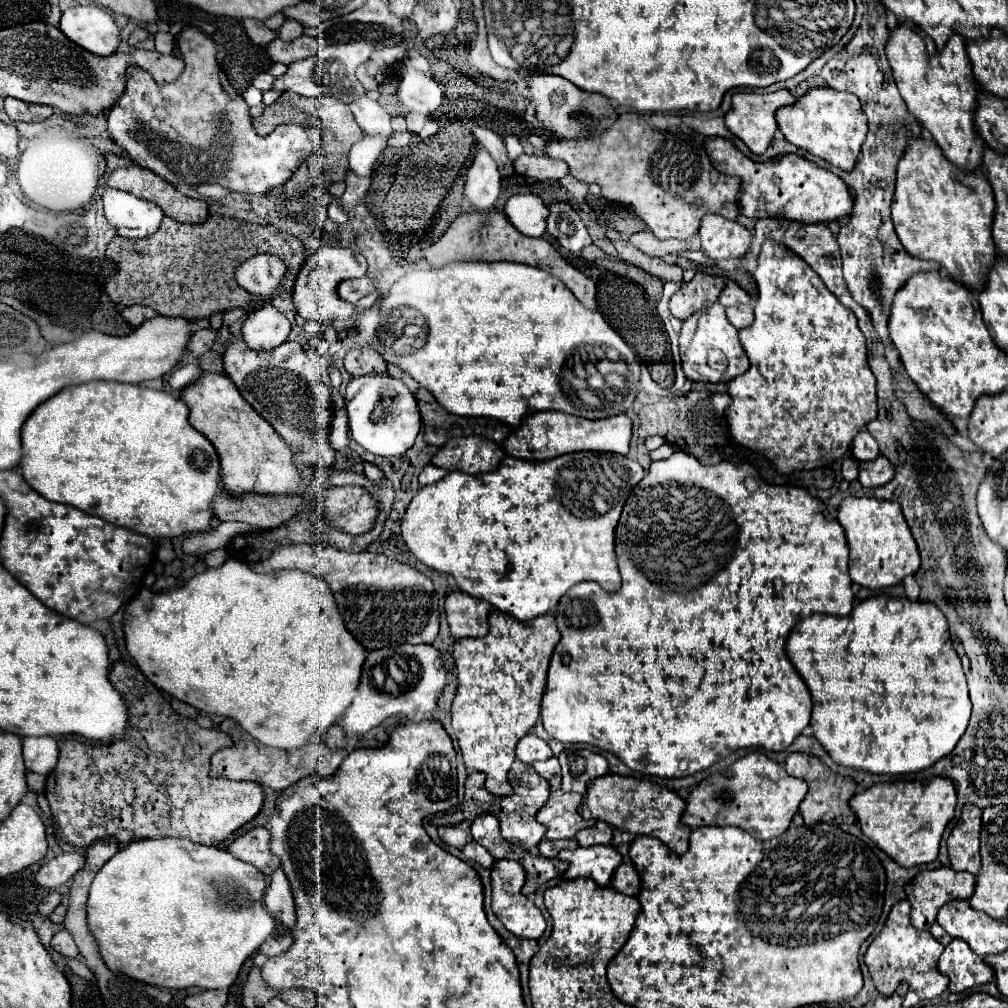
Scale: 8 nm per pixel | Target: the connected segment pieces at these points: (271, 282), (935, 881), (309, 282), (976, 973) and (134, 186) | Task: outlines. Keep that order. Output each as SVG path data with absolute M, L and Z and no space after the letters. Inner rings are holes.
M256 255L246 259L244 265L236 269L236 281L252 295L270 297L272 289L282 281L284 273L286 265L278 257Z
M938 867L938 869L926 869L926 871L920 871L906 887L906 899L910 901L912 905L912 927L922 931L922 929L930 929L936 921L936 913L942 905L950 903L950 901L956 901L956 899L968 899L972 893L974 893L974 877L966 871L958 873L958 871L952 871L950 867Z
M322 245L314 255L306 259L306 263L302 265L298 273L294 293L292 293L292 301L296 305L298 315L306 321L318 321L318 323L334 321L334 319L342 319L342 321L352 319L356 315L356 307L348 301L342 301L336 293L336 287L344 279L364 277L366 269L368 269L366 259L360 253L354 253L352 249Z
M954 939L938 959L938 971L948 975L950 993L962 993L970 987L992 983L994 969L980 959L966 941Z
M106 155L106 161L108 161L108 171L110 171L108 181L106 181L108 187L118 189L118 191L128 191L140 199L152 201L164 211L164 215L168 215L180 223L204 223L208 219L208 203L204 199L192 199L192 197L182 195L176 187L164 183L162 177L158 177L156 173L152 173L136 163L128 163L124 157Z

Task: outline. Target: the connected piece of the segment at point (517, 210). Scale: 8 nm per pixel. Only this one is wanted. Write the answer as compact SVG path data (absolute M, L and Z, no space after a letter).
M514 195L506 201L504 215L508 221L528 237L542 237L546 229L548 207L538 195Z

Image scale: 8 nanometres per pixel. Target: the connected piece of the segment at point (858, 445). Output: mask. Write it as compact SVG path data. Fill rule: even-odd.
M862 429L858 433L858 437L854 439L852 443L852 455L858 459L858 461L872 461L872 457L878 457L878 443L876 439L866 431Z

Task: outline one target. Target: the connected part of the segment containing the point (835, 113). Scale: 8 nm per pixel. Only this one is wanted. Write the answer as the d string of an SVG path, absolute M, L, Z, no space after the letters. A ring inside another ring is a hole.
M830 87L808 89L808 93L798 97L794 105L778 109L776 121L786 141L790 141L800 149L806 149L812 155L826 159L828 163L840 169L854 167L868 133L868 121L860 101L852 93L840 93Z

